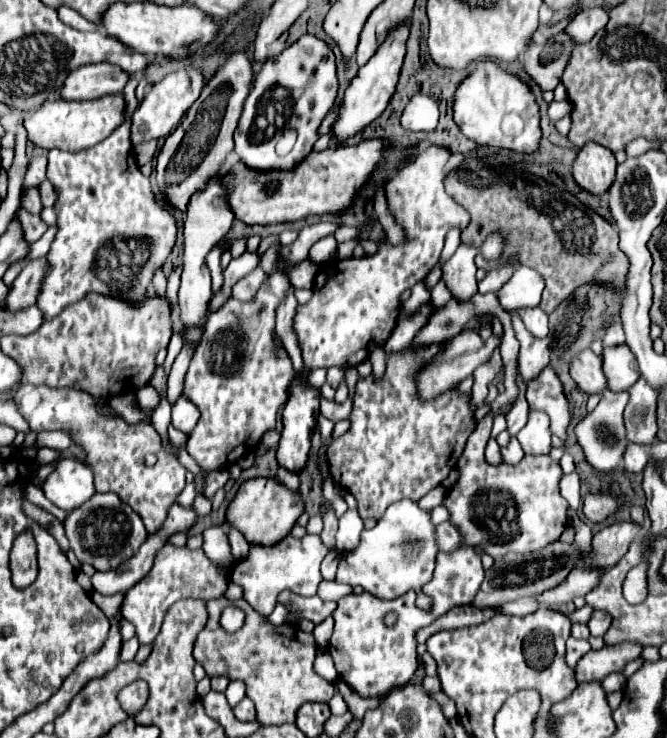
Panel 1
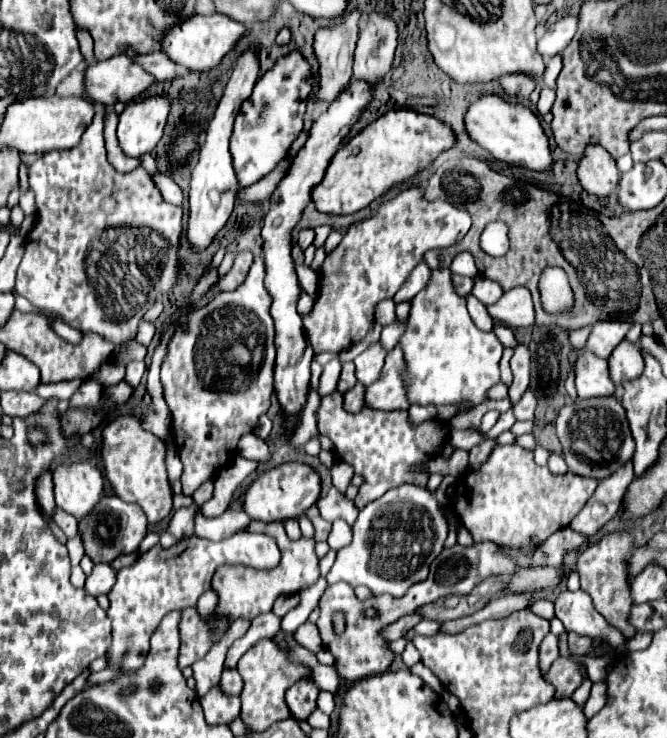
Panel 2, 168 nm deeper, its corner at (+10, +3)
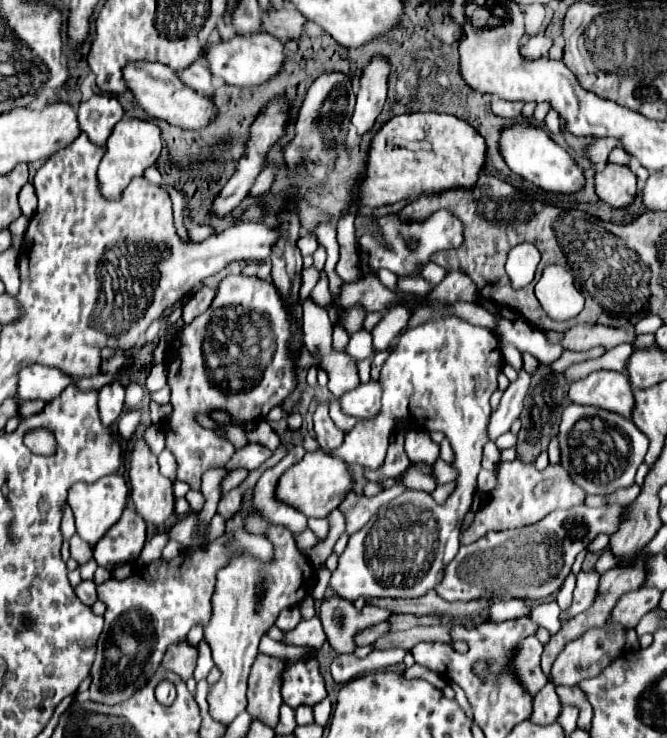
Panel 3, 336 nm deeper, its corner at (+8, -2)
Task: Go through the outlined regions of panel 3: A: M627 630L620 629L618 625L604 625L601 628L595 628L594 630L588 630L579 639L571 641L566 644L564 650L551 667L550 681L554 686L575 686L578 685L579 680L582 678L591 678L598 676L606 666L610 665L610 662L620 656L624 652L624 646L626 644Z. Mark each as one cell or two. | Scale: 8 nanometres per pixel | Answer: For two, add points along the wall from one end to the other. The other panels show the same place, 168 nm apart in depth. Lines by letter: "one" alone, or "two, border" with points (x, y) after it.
A: one

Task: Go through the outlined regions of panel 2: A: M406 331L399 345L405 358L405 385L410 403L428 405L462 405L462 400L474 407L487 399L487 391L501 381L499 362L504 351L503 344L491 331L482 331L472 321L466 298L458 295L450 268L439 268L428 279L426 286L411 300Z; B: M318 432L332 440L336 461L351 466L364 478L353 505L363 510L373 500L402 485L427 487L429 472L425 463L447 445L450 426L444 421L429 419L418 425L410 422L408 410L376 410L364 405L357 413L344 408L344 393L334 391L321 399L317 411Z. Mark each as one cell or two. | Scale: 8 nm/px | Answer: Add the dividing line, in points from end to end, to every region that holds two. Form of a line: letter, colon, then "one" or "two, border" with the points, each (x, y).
A: one
B: one

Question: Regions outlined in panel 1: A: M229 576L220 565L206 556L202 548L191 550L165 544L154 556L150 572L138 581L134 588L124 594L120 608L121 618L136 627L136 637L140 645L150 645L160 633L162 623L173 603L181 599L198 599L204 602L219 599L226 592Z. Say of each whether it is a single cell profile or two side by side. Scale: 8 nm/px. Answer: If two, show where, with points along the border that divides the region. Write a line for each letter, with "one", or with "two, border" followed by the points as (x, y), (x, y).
A: one

